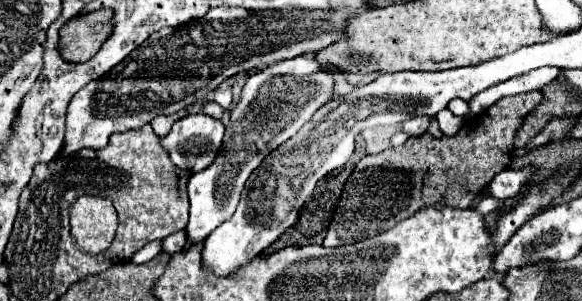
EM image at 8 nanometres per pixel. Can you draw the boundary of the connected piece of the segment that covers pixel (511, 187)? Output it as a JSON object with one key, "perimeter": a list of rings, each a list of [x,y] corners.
{"perimeter":[[[523,168],[523,170],[503,170],[499,172],[487,186],[487,192],[491,198],[511,198],[517,196],[523,188],[523,184],[531,184],[533,168]]]}

